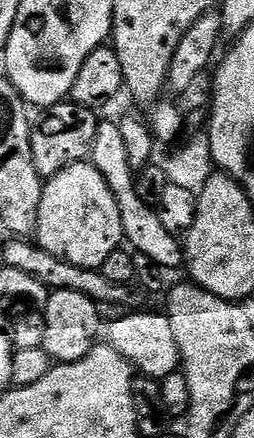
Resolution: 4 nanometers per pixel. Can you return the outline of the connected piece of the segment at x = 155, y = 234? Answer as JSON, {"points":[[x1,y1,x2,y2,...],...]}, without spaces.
{"points":[[100,121,97,128,97,140,93,140,90,163,101,172,105,184,109,184,109,192,117,200,117,208,121,212,121,228,126,245,134,253,144,253,158,268,164,271,175,270,184,265,185,250,180,239,161,224,161,216,158,209,145,201,137,194,135,180,137,171,129,166,128,150,125,148,124,137,121,134,120,123,118,121]]}

